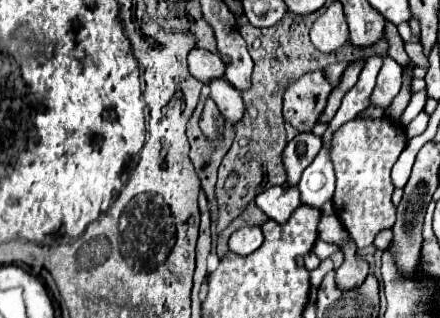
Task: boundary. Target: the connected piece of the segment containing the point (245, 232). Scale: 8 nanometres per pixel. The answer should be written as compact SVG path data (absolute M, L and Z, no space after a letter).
M243 227L235 231L229 239L229 249L237 255L251 255L263 243L263 233L259 227Z

